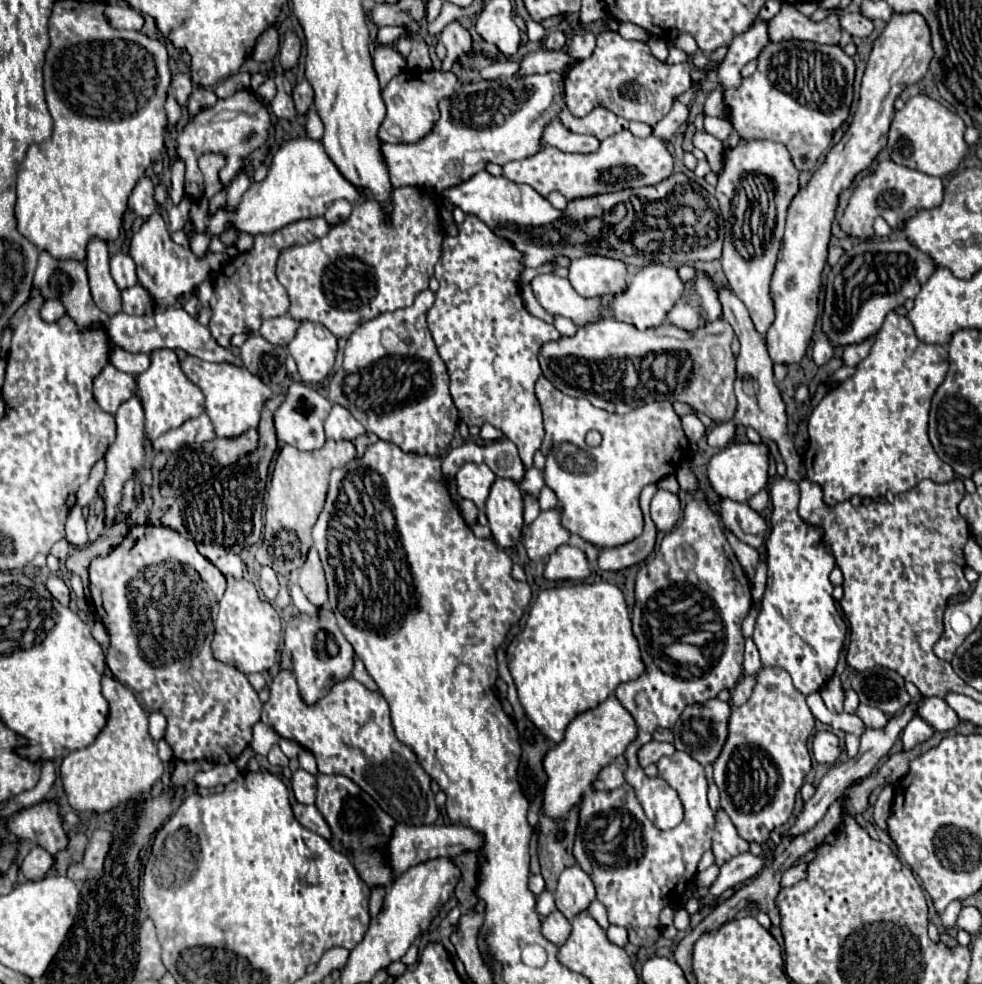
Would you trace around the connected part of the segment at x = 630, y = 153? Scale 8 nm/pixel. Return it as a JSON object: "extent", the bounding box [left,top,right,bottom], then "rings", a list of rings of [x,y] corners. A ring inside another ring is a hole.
{"extent":[502,130,674,200],"rings":[[[624,130],[602,140],[600,148],[594,154],[568,154],[552,146],[542,146],[538,154],[518,162],[508,162],[502,166],[502,170],[508,180],[528,184],[544,198],[548,198],[550,192],[560,192],[566,200],[576,200],[624,188],[654,186],[672,174],[674,160],[662,140],[654,136],[638,138],[632,132]]]}

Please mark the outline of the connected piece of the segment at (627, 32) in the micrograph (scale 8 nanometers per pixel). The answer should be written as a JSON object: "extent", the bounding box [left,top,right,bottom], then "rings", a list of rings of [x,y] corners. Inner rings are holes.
{"extent":[618,22,650,42],"rings":[[[622,22],[618,26],[618,34],[622,38],[626,38],[626,40],[640,40],[640,42],[646,42],[650,38],[650,34],[644,28],[640,28],[640,26],[632,24],[632,22]]]}

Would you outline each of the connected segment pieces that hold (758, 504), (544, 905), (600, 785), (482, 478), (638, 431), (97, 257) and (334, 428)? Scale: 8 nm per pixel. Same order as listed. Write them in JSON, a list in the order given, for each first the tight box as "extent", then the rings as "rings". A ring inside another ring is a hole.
[{"extent":[748,490,768,512],"rings":[[[760,490],[756,496],[752,496],[748,500],[748,506],[754,508],[756,512],[762,512],[766,508],[766,504],[768,504],[768,490]]]},{"extent":[536,890,556,918],"rings":[[[544,890],[544,892],[538,896],[538,900],[536,900],[536,910],[538,910],[538,914],[540,914],[542,918],[548,916],[550,912],[554,912],[554,910],[556,910],[556,906],[554,906],[554,894],[548,892],[548,890]]]},{"extent":[594,764,624,790],"rings":[[[608,764],[600,770],[598,780],[594,782],[594,790],[616,790],[624,784],[624,774],[616,764]]]},{"extent":[456,462,496,510],"rings":[[[468,462],[456,474],[458,494],[462,498],[472,500],[480,510],[484,510],[484,504],[486,504],[486,498],[490,494],[494,480],[496,480],[496,476],[486,464]]]},{"extent":[536,376,688,548],"rings":[[[544,376],[536,382],[536,396],[542,404],[546,426],[546,438],[540,448],[546,456],[544,478],[562,506],[562,526],[596,548],[622,546],[638,538],[644,528],[638,506],[642,488],[676,472],[680,454],[688,450],[688,438],[672,404],[668,400],[656,400],[624,416],[608,414],[592,406],[586,398],[562,394]],[[590,428],[602,432],[602,444],[598,448],[586,444],[586,432]]]},{"extent":[86,238,122,316],"rings":[[[92,238],[88,242],[86,250],[88,250],[86,252],[86,270],[88,270],[92,300],[104,314],[114,316],[120,312],[122,306],[120,306],[120,290],[110,276],[106,242],[100,238]]]},{"extent":[326,404,366,440],"rings":[[[334,404],[326,422],[326,436],[334,438],[334,440],[354,440],[360,434],[366,434],[364,426],[340,404]]]}]

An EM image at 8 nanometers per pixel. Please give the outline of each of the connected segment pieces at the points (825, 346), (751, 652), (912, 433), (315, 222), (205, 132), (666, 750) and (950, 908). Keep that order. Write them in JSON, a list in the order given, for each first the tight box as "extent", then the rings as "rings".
[{"extent":[814,334,834,366],"rings":[[[822,334],[814,344],[814,362],[818,366],[824,366],[832,356],[834,356],[834,346],[832,342],[828,342],[828,336]]]},{"extent":[742,638,762,676],"rings":[[[748,638],[746,640],[746,652],[744,652],[744,664],[742,664],[742,674],[744,676],[752,676],[760,670],[762,662],[760,662],[760,656],[758,656],[758,650],[754,646],[754,642]]]},{"extent":[806,312,954,506],"rings":[[[890,312],[878,330],[876,342],[868,354],[858,364],[854,376],[832,388],[822,402],[814,408],[808,420],[810,446],[806,450],[806,458],[810,472],[818,476],[818,484],[824,488],[826,506],[836,506],[838,502],[850,500],[852,496],[861,496],[876,500],[884,496],[886,490],[894,494],[906,492],[916,486],[920,480],[930,478],[938,484],[950,482],[954,478],[954,470],[944,464],[928,438],[928,412],[930,412],[932,394],[942,384],[948,370],[948,352],[936,344],[924,344],[916,338],[914,326],[906,316]]]},{"extent":[212,216,330,348],"rings":[[[318,216],[318,218],[308,218],[308,220],[298,220],[292,222],[284,228],[280,228],[274,234],[258,234],[254,238],[254,246],[250,252],[244,252],[236,258],[232,258],[222,272],[218,274],[216,282],[214,282],[214,296],[212,296],[212,336],[214,340],[228,348],[230,344],[230,336],[234,334],[254,334],[260,330],[262,322],[274,316],[284,316],[290,308],[290,298],[286,288],[282,288],[282,284],[276,278],[276,258],[280,254],[282,248],[292,246],[292,244],[308,244],[314,242],[318,238],[322,238],[324,234],[328,234],[330,224]]]},{"extent":[178,90,270,200],"rings":[[[240,90],[230,98],[218,100],[216,106],[204,108],[196,116],[192,116],[190,122],[184,126],[182,134],[178,136],[178,154],[186,162],[186,194],[198,200],[204,192],[202,172],[198,168],[198,160],[200,156],[204,156],[204,150],[220,150],[220,154],[226,156],[226,166],[220,170],[220,180],[228,184],[244,166],[244,160],[258,146],[264,144],[268,128],[270,128],[270,114],[252,90]]]},{"extent":[638,740,676,766],"rings":[[[650,740],[648,744],[644,744],[640,750],[638,750],[638,762],[640,766],[648,766],[648,764],[656,764],[662,756],[670,756],[674,754],[676,748],[674,744],[668,744],[668,742],[656,742],[656,740]]]},{"extent":[942,900,962,928],"rings":[[[956,900],[956,902],[950,902],[942,914],[942,922],[944,922],[944,928],[952,928],[956,924],[956,918],[958,918],[958,912],[962,908],[962,900]]]}]

